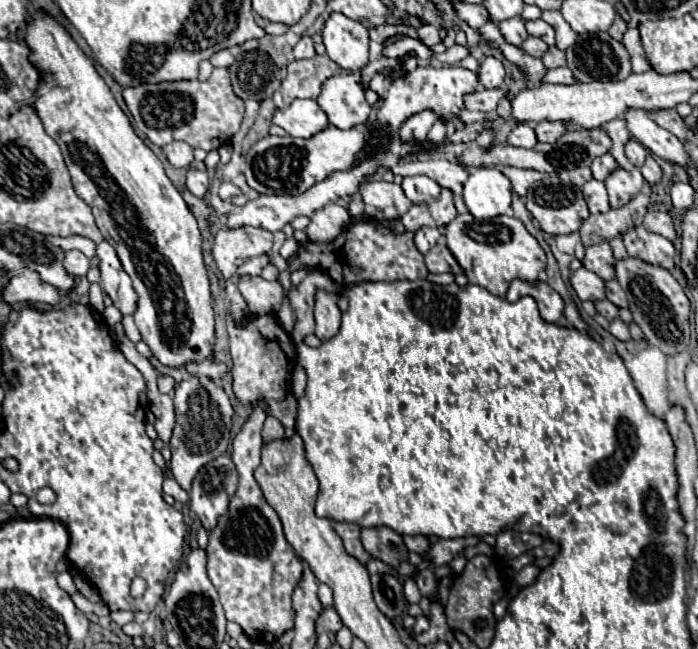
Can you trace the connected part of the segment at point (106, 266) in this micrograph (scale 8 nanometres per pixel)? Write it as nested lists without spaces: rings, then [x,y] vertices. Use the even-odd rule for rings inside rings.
[[[104,240],[96,246],[96,254],[102,260],[100,262],[100,274],[102,274],[102,288],[112,298],[114,306],[126,316],[136,312],[136,290],[132,288],[130,276],[124,272],[116,250]]]

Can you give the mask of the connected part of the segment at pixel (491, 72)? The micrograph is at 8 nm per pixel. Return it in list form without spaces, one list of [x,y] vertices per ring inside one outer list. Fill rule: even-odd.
[[[488,56],[482,64],[480,64],[480,70],[478,70],[478,78],[480,78],[480,84],[484,88],[500,88],[504,84],[504,76],[506,76],[506,70],[504,70],[504,64],[494,58],[494,56]]]

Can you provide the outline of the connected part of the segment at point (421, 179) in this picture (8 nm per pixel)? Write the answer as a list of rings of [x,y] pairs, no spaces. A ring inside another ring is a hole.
[[[414,176],[414,178],[404,178],[402,188],[406,192],[406,196],[414,202],[414,204],[432,204],[434,200],[440,198],[440,186],[426,178],[426,176]]]

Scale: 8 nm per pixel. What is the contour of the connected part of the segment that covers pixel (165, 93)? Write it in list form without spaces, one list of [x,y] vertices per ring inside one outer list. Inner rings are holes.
[[[214,68],[206,82],[200,80],[178,80],[164,84],[136,84],[122,88],[124,102],[136,122],[136,128],[156,146],[166,146],[174,140],[184,140],[192,148],[214,150],[228,142],[240,128],[244,116],[244,102],[232,92],[230,76],[226,68]]]

